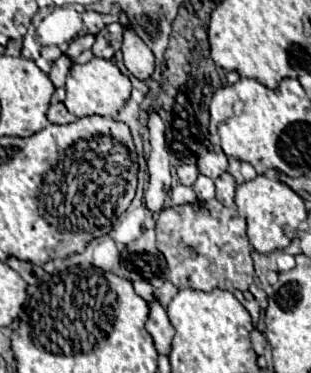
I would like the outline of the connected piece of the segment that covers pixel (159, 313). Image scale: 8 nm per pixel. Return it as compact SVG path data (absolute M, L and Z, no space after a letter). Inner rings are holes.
M153 301L149 305L149 321L147 321L145 329L151 333L157 353L169 355L171 353L171 339L175 335L175 329L169 323L167 311L159 305L159 301Z

